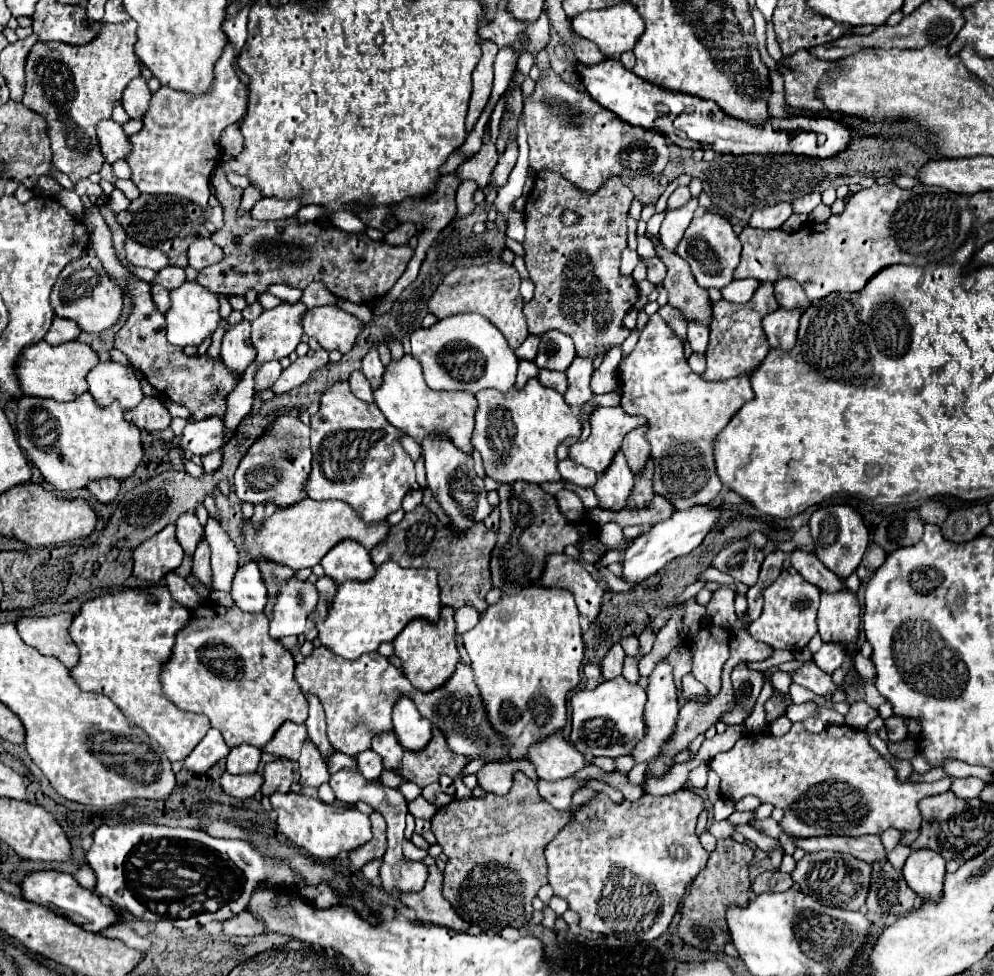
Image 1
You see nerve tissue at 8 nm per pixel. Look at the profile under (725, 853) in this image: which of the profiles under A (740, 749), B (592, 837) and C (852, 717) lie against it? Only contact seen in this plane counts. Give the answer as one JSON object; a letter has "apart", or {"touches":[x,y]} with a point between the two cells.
{"A":"apart","B":{"touches":[690,883]},"C":"apart"}

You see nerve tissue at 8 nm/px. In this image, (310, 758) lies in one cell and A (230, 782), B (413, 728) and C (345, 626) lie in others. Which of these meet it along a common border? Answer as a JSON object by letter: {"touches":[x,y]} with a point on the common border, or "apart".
{"A":"apart","B":"apart","C":"apart"}

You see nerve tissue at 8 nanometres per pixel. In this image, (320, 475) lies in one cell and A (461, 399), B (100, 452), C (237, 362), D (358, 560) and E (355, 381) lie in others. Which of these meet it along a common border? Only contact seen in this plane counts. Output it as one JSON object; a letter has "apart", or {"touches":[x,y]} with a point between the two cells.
{"A":{"touches":[396,428]},"B":"apart","C":"apart","D":"apart","E":{"touches":[355,395]}}

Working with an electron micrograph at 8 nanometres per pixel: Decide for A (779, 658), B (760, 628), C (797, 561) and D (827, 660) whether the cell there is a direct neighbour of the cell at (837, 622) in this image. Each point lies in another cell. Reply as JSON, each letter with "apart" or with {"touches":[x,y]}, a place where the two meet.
{"A":"apart","B":{"touches":[817,612]},"C":{"touches":[834,591]},"D":{"touches":[838,642]}}

